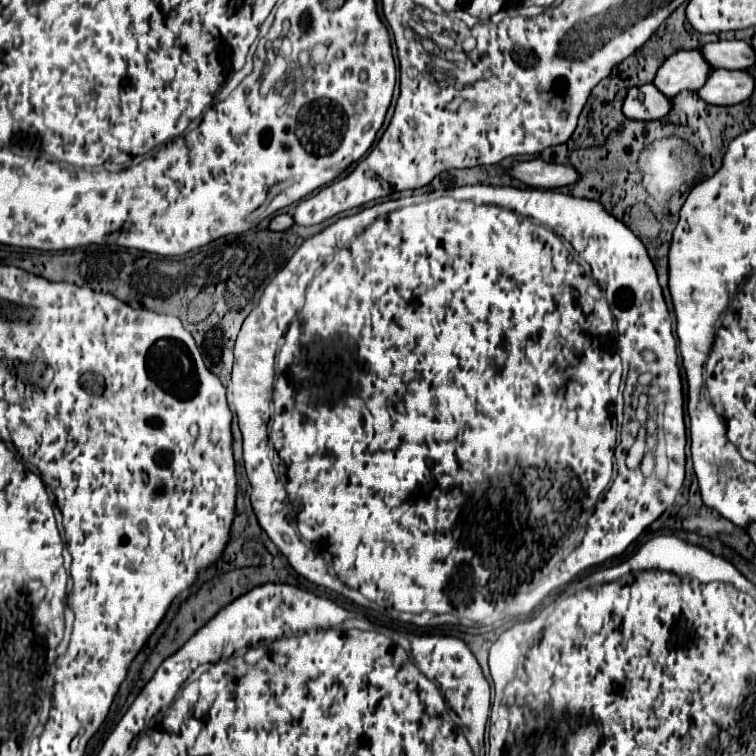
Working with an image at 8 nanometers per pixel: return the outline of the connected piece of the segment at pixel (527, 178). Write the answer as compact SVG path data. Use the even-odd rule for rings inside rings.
M542 159L516 163L512 175L530 187L544 187L544 189L574 185L580 179L578 171L572 165L556 165L546 163Z

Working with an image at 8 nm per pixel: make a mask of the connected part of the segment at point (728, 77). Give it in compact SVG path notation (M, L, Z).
M714 69L698 95L712 105L736 105L752 95L754 77L748 71Z

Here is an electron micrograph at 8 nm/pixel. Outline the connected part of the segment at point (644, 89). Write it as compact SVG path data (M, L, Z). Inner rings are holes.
M656 85L632 87L624 101L624 115L628 119L652 121L668 115L670 109L672 109L672 99L664 97L664 93L656 89Z

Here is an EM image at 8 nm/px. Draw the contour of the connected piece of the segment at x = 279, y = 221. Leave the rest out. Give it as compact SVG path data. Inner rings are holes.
M288 213L276 215L276 217L270 221L270 229L272 229L272 231L286 231L286 229L290 229L292 225L294 225L294 219L292 219L292 215L288 215Z

